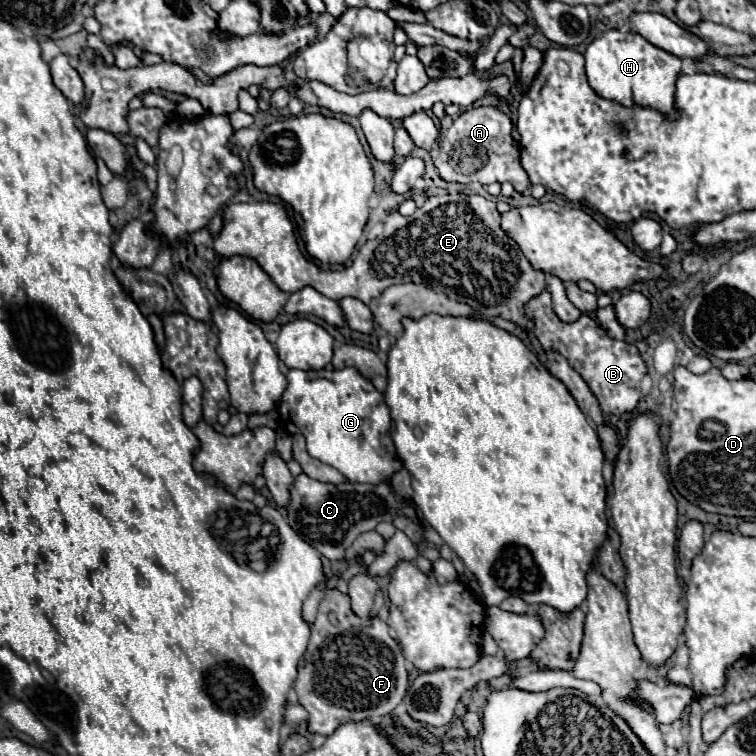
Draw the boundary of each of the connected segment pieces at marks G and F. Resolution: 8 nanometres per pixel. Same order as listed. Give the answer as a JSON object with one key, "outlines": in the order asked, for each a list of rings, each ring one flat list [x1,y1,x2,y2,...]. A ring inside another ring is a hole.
{"outlines":[[[343,368,335,372,335,378,327,378,327,372,313,372,313,380,307,380,307,372,289,370,289,386,279,402,279,416,283,426,299,430,307,440,307,452,337,468,351,484,381,484,389,482,403,464,395,452,391,438,391,412,385,404,383,392,379,392,371,380,365,380,357,368]],[[325,590,319,602,319,614,311,626,309,648,299,660,295,692,299,704,309,712,307,730,311,734,329,736,337,726,379,718,391,714,403,700,407,690,407,668,399,644,389,634,381,618,357,618,349,608,349,596,339,590],[335,612,339,624,333,626,327,614],[319,690,319,694,317,694],[349,706,351,710,343,708]]]}

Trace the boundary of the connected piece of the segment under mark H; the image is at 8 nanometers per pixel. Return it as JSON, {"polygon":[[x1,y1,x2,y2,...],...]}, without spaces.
{"polygon":[[609,30,605,36,595,38,585,52,585,68,589,86,607,100,625,108,643,106,661,112,667,120,679,120,681,112,675,104,677,76,681,74,681,60,651,42,641,34]]}

